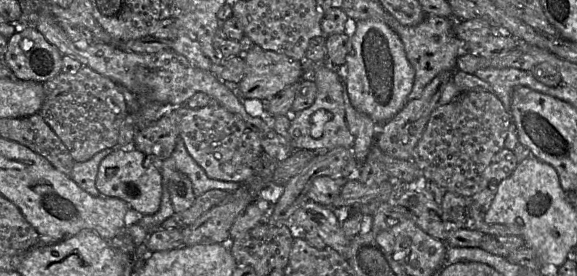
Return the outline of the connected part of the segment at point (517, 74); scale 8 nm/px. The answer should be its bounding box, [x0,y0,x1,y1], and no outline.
[475,68,549,113]

